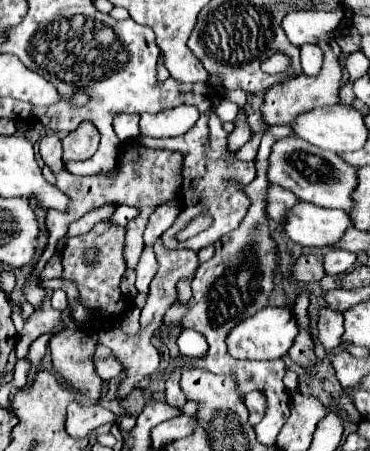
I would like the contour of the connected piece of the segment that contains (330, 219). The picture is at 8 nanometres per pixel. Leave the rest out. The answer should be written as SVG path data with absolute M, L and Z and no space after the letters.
M298 202L284 222L284 232L290 240L308 248L324 248L340 242L344 232L352 226L346 210L318 208L308 202Z

